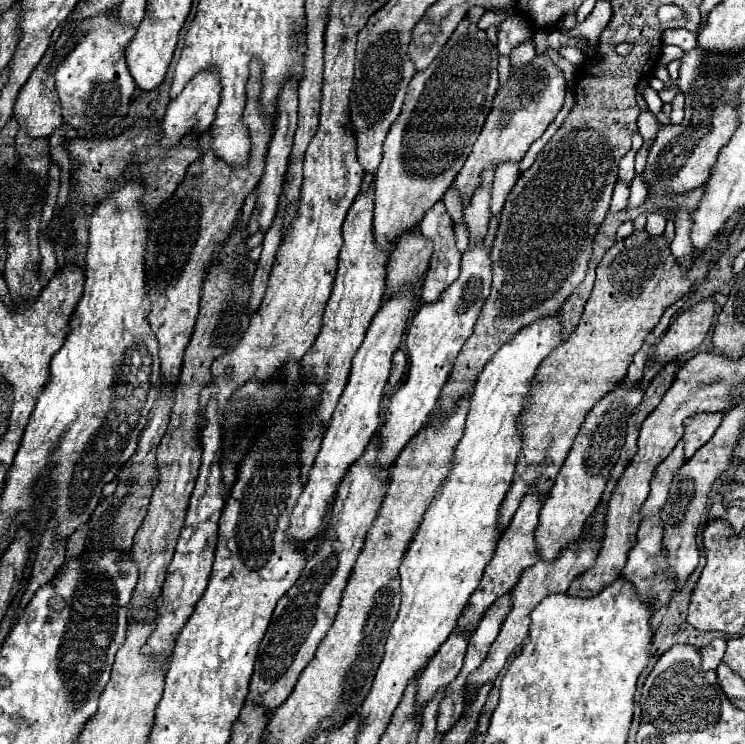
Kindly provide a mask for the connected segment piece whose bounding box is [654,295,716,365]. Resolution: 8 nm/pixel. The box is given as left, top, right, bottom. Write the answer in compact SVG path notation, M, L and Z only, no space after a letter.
M712 295L696 303L694 307L686 309L684 313L680 313L676 321L670 325L670 329L666 331L666 335L662 335L662 339L658 341L654 359L664 365L688 351L694 351L704 341L712 325L714 309L716 309L716 301Z

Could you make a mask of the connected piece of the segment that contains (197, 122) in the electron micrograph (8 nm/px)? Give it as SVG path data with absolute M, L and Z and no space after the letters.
M208 69L208 71L200 71L186 87L184 91L170 101L166 115L162 119L162 145L164 147L172 147L176 145L184 135L192 133L192 127L198 133L204 133L206 129L210 129L214 117L216 117L216 107L220 103L220 75L216 69Z

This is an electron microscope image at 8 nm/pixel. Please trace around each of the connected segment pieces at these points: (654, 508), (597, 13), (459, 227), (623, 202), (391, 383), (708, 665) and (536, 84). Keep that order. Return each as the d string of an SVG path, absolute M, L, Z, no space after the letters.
M680 441L674 451L656 467L652 483L650 483L650 495L642 507L642 515L648 517L652 513L658 513L660 507L666 503L668 499L668 489L670 483L676 475L676 471L684 465L684 441Z
M598 1L594 11L586 17L586 21L578 23L570 31L565 31L564 34L567 38L572 38L580 35L584 37L588 43L598 43L600 33L604 31L604 27L608 25L608 21L612 19L612 7L610 1Z
M455 224L454 231L456 235L456 247L462 256L468 250L469 229L463 224Z
M618 181L614 187L614 195L612 195L612 203L610 203L610 211L620 211L628 205L628 197L630 197L630 185L624 185L624 181Z
M399 349L393 355L390 376L385 386L386 395L392 395L392 391L398 387L398 383L403 377L404 371L406 371L406 355Z
M714 639L712 643L708 643L706 647L700 649L702 653L702 671L708 671L708 669L716 669L718 663L722 661L724 657L724 651L726 651L726 639Z
M536 55L534 61L522 67L514 67L506 87L500 87L492 103L490 115L484 123L482 133L478 135L472 153L468 155L464 167L454 179L452 187L464 197L472 195L480 185L480 171L488 165L500 165L504 161L520 161L528 147L546 131L552 119L564 105L566 79L564 73L548 59L548 55Z

